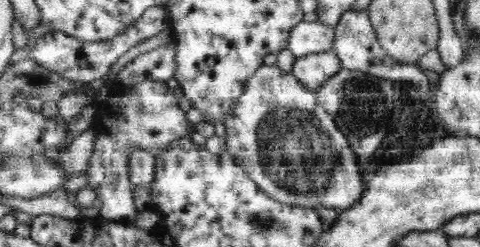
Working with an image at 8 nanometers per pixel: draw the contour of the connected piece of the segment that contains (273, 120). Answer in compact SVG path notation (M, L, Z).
M276 65L259 67L220 122L228 130L224 136L228 142L228 152L268 198L280 200L286 206L316 210L332 208L338 212L345 212L361 201L366 185L362 183L359 160L350 142L326 109L318 104L316 93L302 84L292 72L284 72Z

